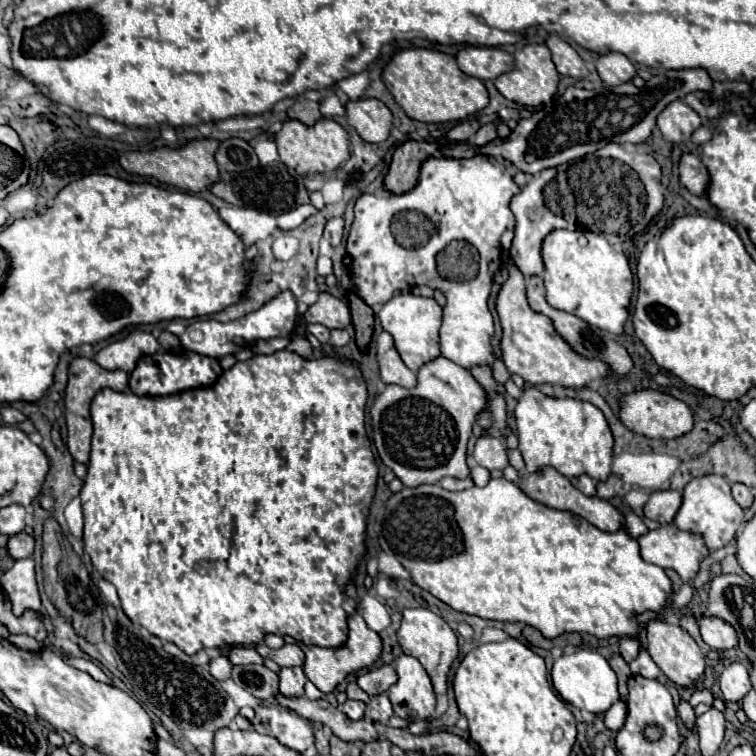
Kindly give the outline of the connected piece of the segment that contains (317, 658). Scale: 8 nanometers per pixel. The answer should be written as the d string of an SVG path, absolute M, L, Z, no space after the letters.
M356 610L354 614L348 616L348 640L346 646L340 648L318 648L318 646L310 646L306 650L306 660L304 660L304 674L308 680L312 680L316 684L318 690L322 690L324 694L332 692L348 674L358 672L360 668L368 668L372 666L380 652L382 652L382 638L370 630L362 618L362 614Z

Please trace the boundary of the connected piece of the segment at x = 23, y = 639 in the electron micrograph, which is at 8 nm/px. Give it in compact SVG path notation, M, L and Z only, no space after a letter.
M10 634L8 641L23 650L35 652L36 650L40 649L40 644L34 638L28 635Z

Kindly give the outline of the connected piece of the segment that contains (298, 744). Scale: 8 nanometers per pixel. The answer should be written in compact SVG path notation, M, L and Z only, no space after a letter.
M260 704L256 708L256 718L252 726L254 730L276 738L282 746L292 748L300 754L314 744L314 734L308 720L300 718L294 712L280 710L274 704Z

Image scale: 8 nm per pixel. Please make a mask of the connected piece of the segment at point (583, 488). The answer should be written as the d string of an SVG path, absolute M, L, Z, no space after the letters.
M578 476L572 480L572 484L586 496L596 496L596 482L590 476Z

